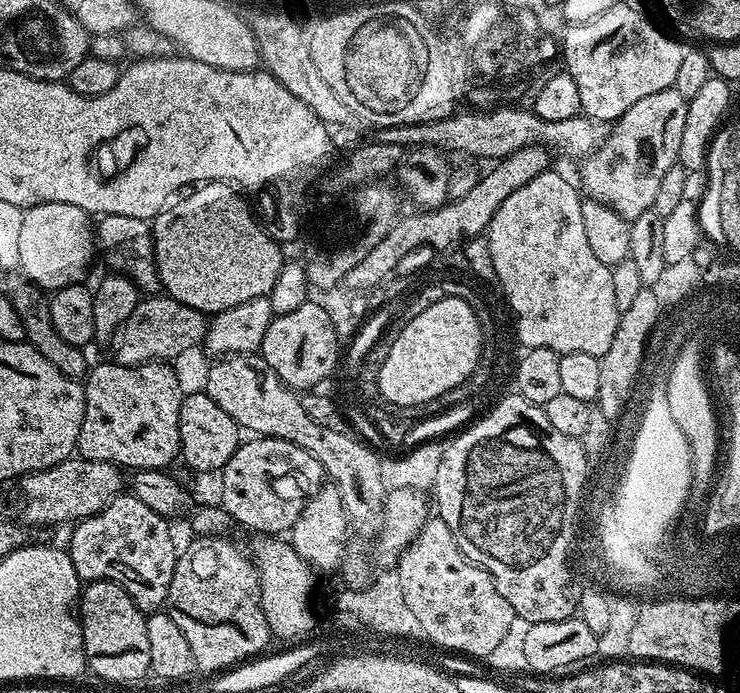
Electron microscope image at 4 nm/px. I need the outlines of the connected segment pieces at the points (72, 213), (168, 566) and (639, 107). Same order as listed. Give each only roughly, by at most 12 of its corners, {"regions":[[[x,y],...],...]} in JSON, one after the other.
{"regions":[[[66,202],[24,210],[19,269],[46,292],[83,283],[94,222]],[[121,494],[75,523],[81,583],[116,581],[145,614],[179,556],[169,519]],[[688,100],[634,102],[583,161],[589,197],[629,222],[677,163]]]}

